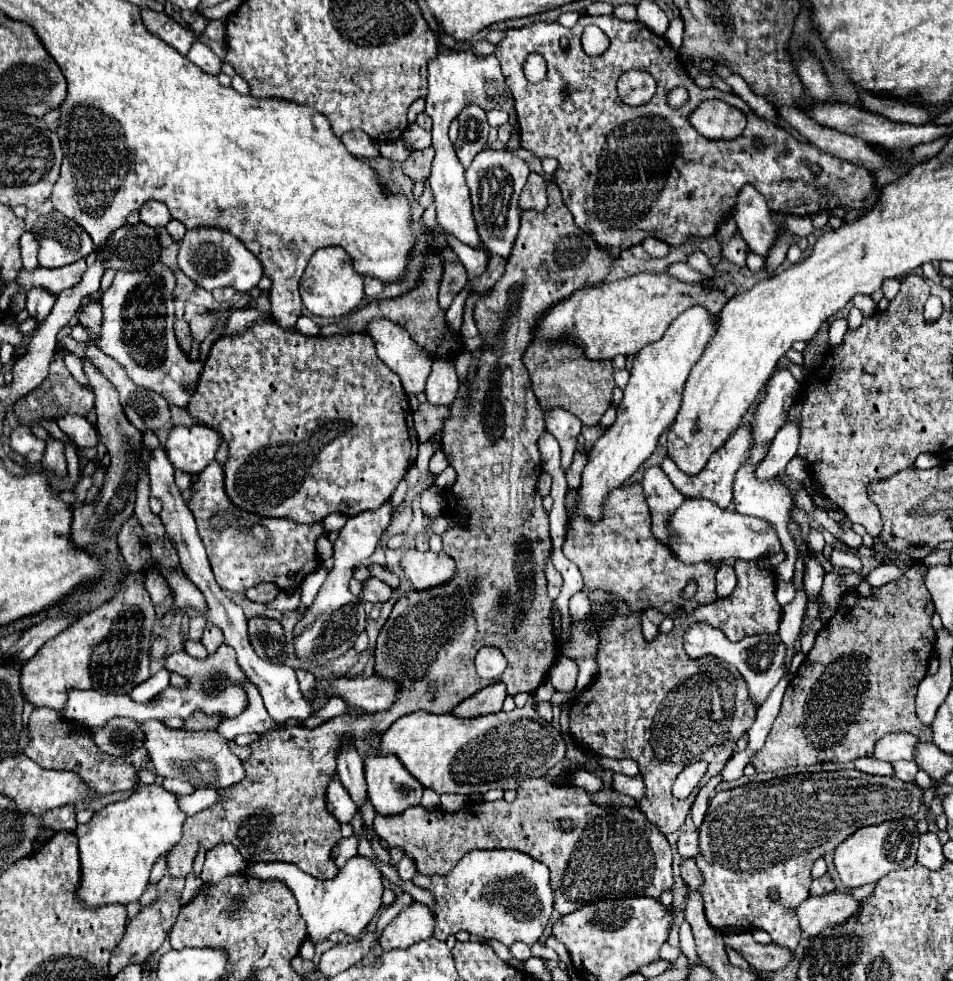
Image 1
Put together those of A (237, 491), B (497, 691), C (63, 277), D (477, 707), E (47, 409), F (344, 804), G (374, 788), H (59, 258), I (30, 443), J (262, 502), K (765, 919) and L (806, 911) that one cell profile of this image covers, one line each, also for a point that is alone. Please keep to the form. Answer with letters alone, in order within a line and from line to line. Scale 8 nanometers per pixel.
A J
B D
C
E
F
G
H
I
K
L

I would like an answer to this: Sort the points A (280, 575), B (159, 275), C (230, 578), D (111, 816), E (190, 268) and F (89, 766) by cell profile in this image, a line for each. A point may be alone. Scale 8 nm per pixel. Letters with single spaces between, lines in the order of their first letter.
A C
B
D
E
F

